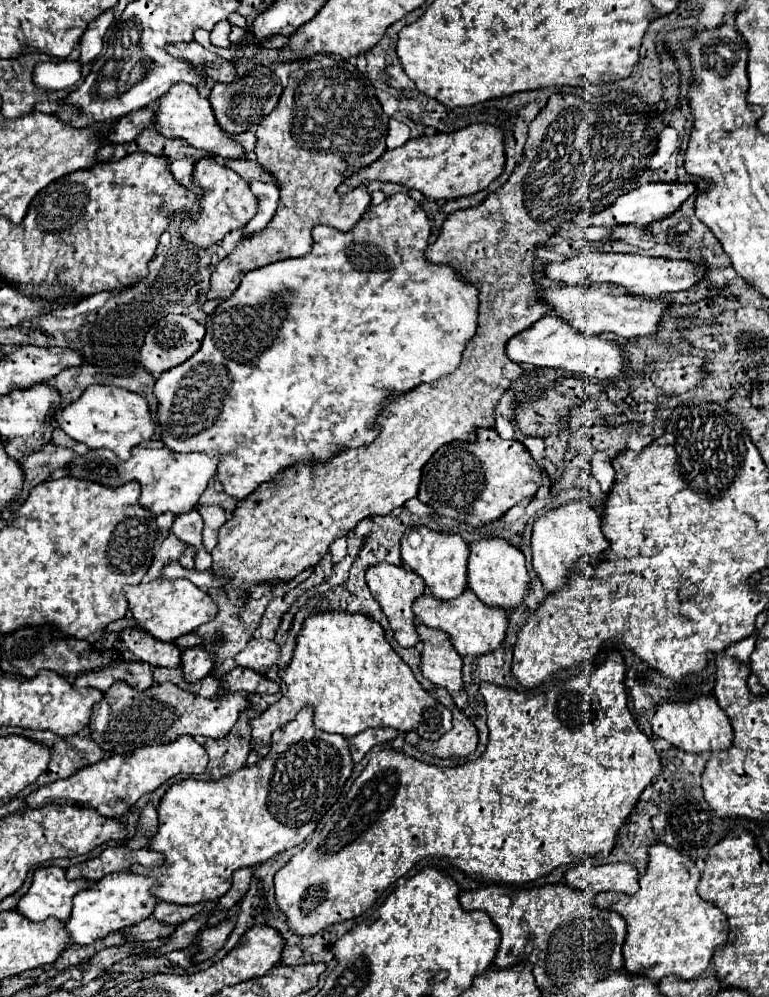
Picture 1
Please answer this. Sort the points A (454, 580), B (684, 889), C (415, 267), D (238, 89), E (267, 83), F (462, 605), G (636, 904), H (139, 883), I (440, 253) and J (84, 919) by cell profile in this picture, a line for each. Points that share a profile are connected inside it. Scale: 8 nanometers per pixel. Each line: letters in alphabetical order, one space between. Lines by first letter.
A
B G
C
D E
F
H J
I

